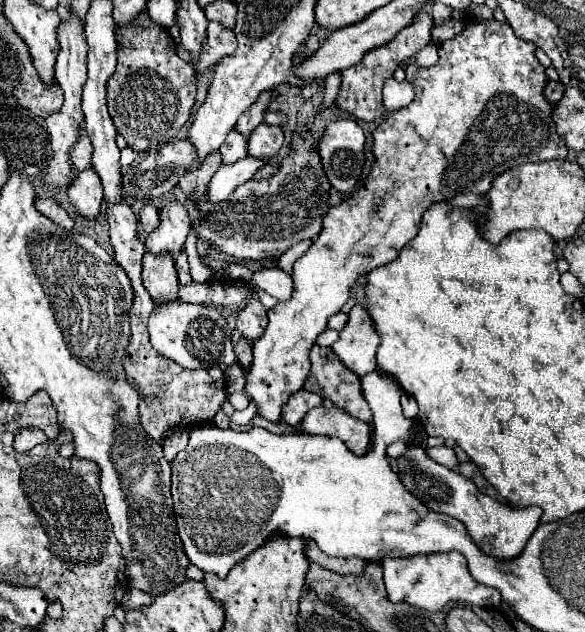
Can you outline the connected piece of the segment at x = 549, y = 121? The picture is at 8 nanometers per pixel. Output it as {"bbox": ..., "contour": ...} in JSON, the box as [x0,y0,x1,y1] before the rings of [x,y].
{"bbox":[245,20,569,424],"contour":[[[471,20],[471,22],[467,24],[465,32],[461,32],[461,34],[455,36],[453,40],[447,40],[447,42],[443,42],[443,44],[439,46],[439,60],[437,60],[435,66],[431,66],[431,68],[417,68],[417,66],[415,66],[413,70],[409,68],[407,80],[411,80],[411,84],[413,84],[415,98],[413,98],[413,102],[411,102],[407,108],[387,114],[385,120],[375,128],[375,132],[373,132],[373,156],[375,156],[375,162],[373,162],[373,168],[371,168],[365,184],[357,186],[357,188],[353,190],[353,194],[351,194],[345,202],[341,202],[339,206],[333,206],[333,208],[325,214],[325,218],[323,218],[323,228],[321,228],[321,232],[313,238],[311,248],[293,264],[291,276],[293,276],[293,282],[295,282],[295,292],[293,292],[291,300],[289,300],[289,302],[275,304],[275,306],[267,312],[269,324],[267,324],[265,332],[253,342],[253,362],[251,362],[251,368],[247,370],[247,376],[245,376],[245,394],[247,394],[247,398],[249,398],[251,402],[255,402],[255,406],[257,406],[257,416],[261,416],[261,418],[265,418],[265,420],[271,420],[271,422],[275,422],[275,424],[281,422],[281,410],[283,410],[283,406],[287,404],[289,396],[293,396],[297,390],[303,388],[303,384],[305,384],[305,380],[307,380],[307,376],[309,376],[309,350],[311,350],[311,346],[315,344],[315,338],[319,336],[319,332],[323,332],[323,330],[327,328],[329,316],[337,314],[337,312],[343,308],[343,304],[349,300],[349,288],[353,286],[353,282],[355,282],[359,276],[367,274],[369,270],[373,270],[373,268],[377,268],[377,266],[383,266],[383,264],[395,260],[395,258],[399,256],[401,248],[403,248],[409,240],[413,240],[413,238],[417,236],[421,216],[423,216],[423,212],[425,212],[431,204],[437,204],[437,202],[443,202],[443,200],[451,200],[451,198],[455,198],[455,196],[459,196],[459,194],[471,194],[471,192],[473,192],[473,194],[485,194],[485,192],[489,192],[491,182],[493,182],[499,174],[503,174],[505,170],[515,168],[515,166],[519,166],[519,164],[553,160],[553,158],[559,158],[559,160],[565,160],[565,158],[567,158],[569,148],[565,146],[565,140],[557,134],[555,122],[553,122],[553,118],[551,118],[555,106],[553,106],[547,98],[543,98],[543,96],[545,96],[543,90],[545,90],[545,86],[547,86],[547,84],[545,84],[545,82],[547,82],[547,74],[545,74],[545,68],[543,68],[543,66],[537,62],[537,58],[535,58],[535,44],[533,44],[533,42],[523,42],[523,40],[519,40],[519,38],[513,34],[513,30],[511,30],[509,24],[501,24],[501,22],[497,22],[497,20],[493,20],[493,22],[477,22],[477,20]]]}

